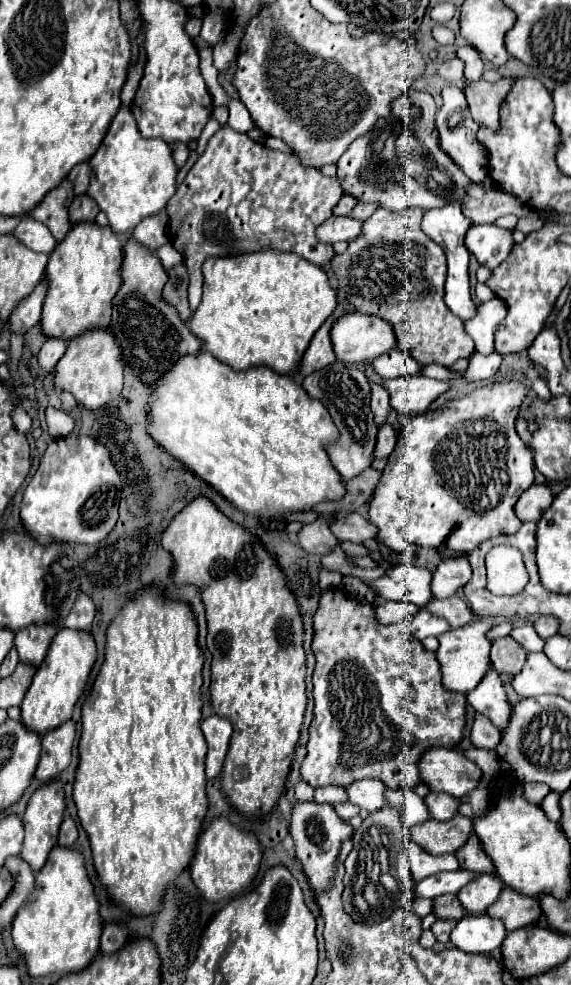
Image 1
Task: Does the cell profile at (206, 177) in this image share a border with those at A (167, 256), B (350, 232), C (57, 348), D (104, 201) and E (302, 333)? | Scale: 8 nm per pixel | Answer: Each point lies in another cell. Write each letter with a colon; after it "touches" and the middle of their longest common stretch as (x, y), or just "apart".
A: touches (177, 250)
B: touches (316, 235)
C: apart
D: touches (171, 196)
E: touches (245, 252)

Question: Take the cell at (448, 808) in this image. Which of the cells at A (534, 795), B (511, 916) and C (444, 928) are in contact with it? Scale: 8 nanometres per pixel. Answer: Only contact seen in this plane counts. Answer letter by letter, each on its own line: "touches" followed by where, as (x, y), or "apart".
A: apart
B: apart
C: apart

